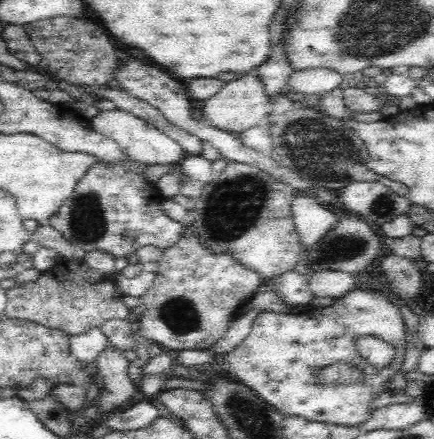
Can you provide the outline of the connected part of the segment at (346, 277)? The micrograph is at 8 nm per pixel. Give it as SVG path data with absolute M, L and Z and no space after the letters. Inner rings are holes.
M324 270L310 272L307 281L310 291L318 297L332 297L340 299L350 290L356 288L354 276L345 271Z

